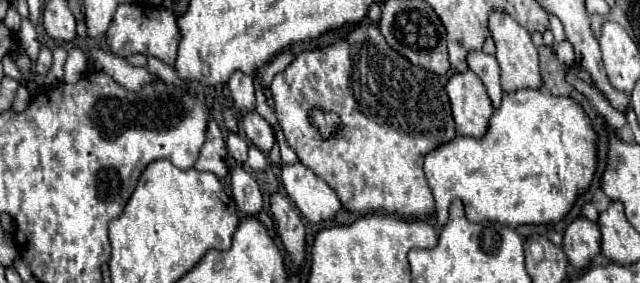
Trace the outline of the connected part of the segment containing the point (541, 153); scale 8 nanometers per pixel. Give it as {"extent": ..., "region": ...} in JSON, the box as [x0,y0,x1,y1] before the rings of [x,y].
{"extent":[423,88,597,226],"region":[[[537,88],[537,90],[515,90],[511,94],[503,94],[503,100],[501,100],[501,106],[493,110],[493,116],[489,120],[489,128],[485,132],[485,136],[481,138],[471,138],[471,136],[455,136],[451,142],[445,142],[437,148],[433,148],[427,156],[425,156],[425,162],[423,162],[423,170],[425,170],[425,178],[429,182],[429,188],[433,192],[433,198],[435,198],[435,218],[437,218],[437,224],[443,226],[447,222],[447,210],[449,210],[449,204],[459,198],[465,206],[465,216],[467,220],[471,222],[483,222],[483,220],[493,220],[493,222],[501,222],[505,226],[521,226],[521,224],[549,224],[549,222],[559,222],[573,206],[577,194],[585,192],[593,180],[593,174],[595,174],[595,158],[597,158],[597,134],[587,118],[587,114],[583,112],[583,108],[571,100],[571,98],[565,98],[565,96],[553,96],[549,94],[547,90],[543,88]]]}

